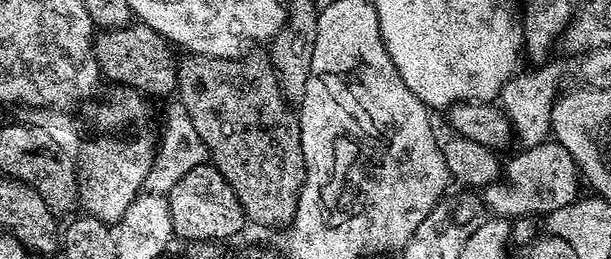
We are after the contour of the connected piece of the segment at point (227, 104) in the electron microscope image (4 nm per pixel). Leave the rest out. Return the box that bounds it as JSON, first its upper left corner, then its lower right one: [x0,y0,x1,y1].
[176,54,306,228]

